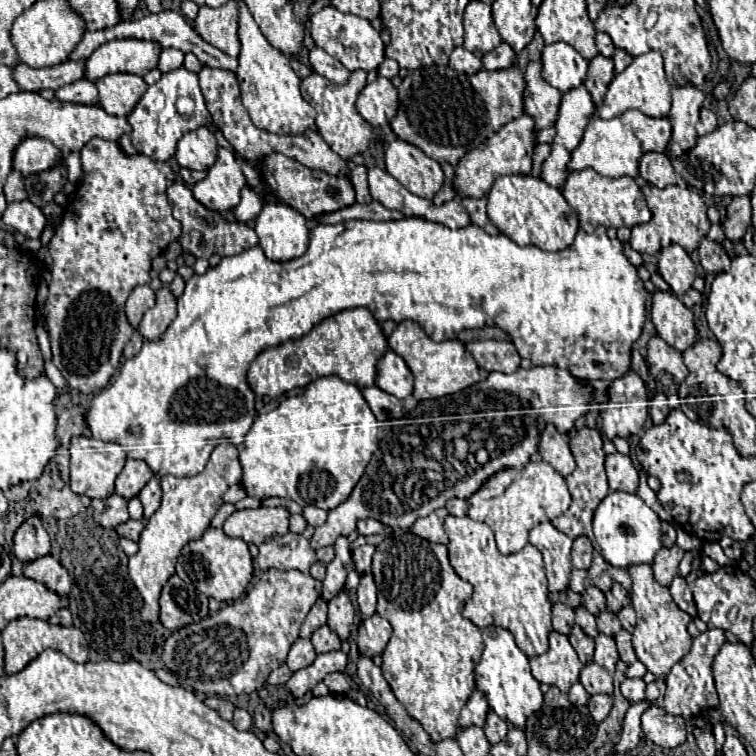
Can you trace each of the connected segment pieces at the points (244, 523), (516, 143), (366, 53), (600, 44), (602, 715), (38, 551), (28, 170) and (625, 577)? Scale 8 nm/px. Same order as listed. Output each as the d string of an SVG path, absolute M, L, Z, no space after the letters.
M258 507L258 509L244 509L234 511L226 523L224 533L228 537L244 539L246 543L262 545L266 539L274 535L288 533L288 517L290 513L284 507Z
M524 113L512 123L506 123L504 127L500 127L496 135L492 135L480 147L464 155L464 159L460 159L460 163L456 165L456 179L454 179L454 187L458 195L460 197L484 197L490 191L496 177L516 175L516 173L530 175L534 147L536 147L534 119Z
M332 5L320 9L310 17L310 35L320 49L338 59L348 71L372 71L384 61L384 43L370 21L350 13L342 13Z
M598 33L596 35L596 47L598 47L598 53L604 55L604 57L612 57L614 55L614 43L612 39L606 35L606 33Z
M594 695L590 697L590 703L588 703L588 709L592 711L592 717L596 719L596 723L604 721L612 709L612 695Z
M36 515L26 519L18 527L18 531L14 535L14 555L22 563L30 563L30 561L36 561L44 555L50 555L50 549L52 549L50 537Z
M40 137L24 139L14 151L14 169L22 175L42 173L62 161L62 151Z
M608 567L608 573L610 573L610 575L612 575L612 579L614 579L614 581L618 581L624 589L630 589L630 587L632 587L632 579L630 579L630 575L628 575L628 571L626 571L626 569Z

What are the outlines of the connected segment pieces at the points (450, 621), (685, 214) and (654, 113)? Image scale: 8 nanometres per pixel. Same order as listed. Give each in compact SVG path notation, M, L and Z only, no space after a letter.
M410 531L392 533L376 547L372 575L378 587L376 613L386 617L392 625L392 637L382 653L382 673L396 699L408 709L408 715L420 721L432 739L450 739L458 733L460 709L476 689L474 667L480 661L480 651L484 649L480 629L462 617L462 607L472 597L474 589L452 569L446 545L430 543Z
M650 183L644 185L644 197L648 201L648 207L652 211L652 217L649 222L636 225L632 231L632 239L628 241L633 249L638 253L659 254L663 248L668 247L672 243L680 243L688 254L694 251L700 243L700 239L708 233L710 229L710 221L706 217L706 205L700 199L700 195L688 187L666 187L666 189L658 189Z
M648 51L644 55L634 57L632 65L628 65L620 75L612 79L608 85L608 93L604 103L596 109L600 119L612 119L622 115L628 109L638 109L648 117L666 117L670 111L670 85L664 75L662 55L658 51Z

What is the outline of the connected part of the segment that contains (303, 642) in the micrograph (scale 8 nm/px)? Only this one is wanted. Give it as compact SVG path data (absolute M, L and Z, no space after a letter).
M298 639L290 653L288 653L288 659L286 659L286 665L292 669L292 671L298 671L302 667L308 667L312 661L316 659L316 651L310 643L310 639Z

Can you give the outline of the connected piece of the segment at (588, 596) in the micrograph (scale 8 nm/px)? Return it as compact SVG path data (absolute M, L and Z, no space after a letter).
M588 587L588 591L584 591L584 595L582 595L582 605L592 615L598 615L600 611L606 609L606 597L598 587Z

